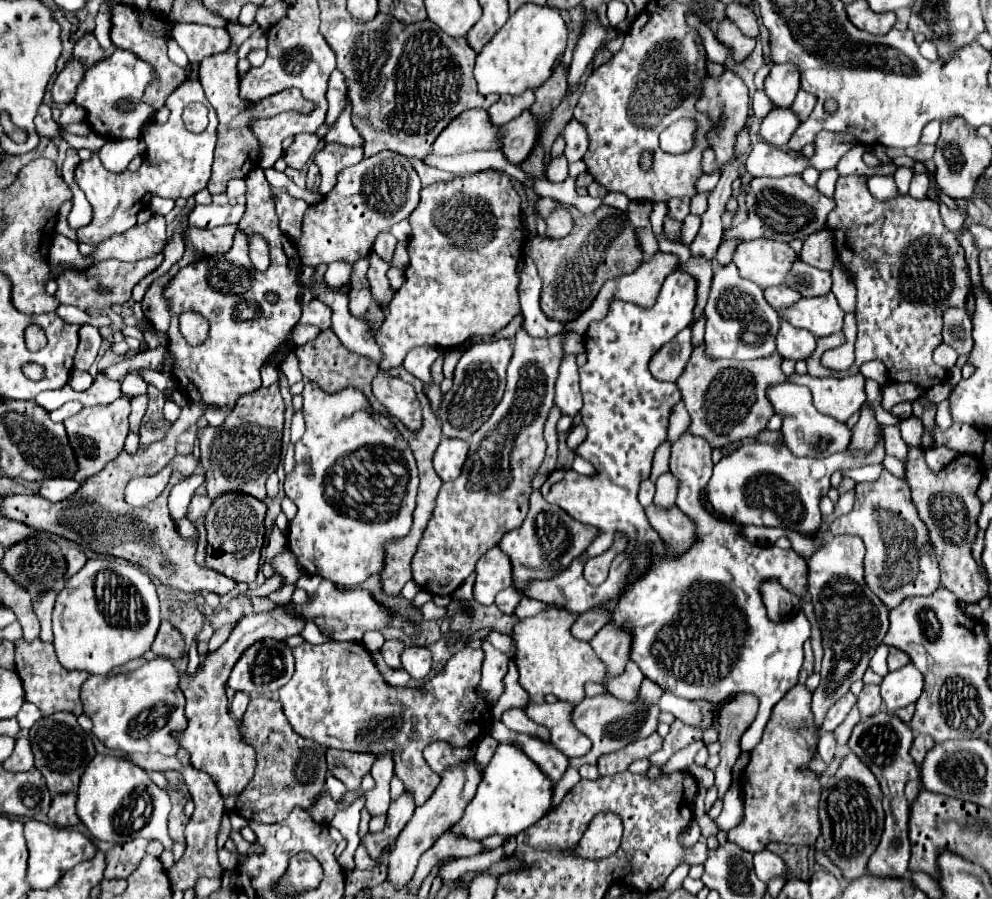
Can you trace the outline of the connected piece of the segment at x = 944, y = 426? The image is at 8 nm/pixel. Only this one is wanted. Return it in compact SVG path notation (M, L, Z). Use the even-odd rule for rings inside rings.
M945 400L945 410L937 410L936 413L936 424L940 430L947 430L952 424L952 418L950 415L949 401Z

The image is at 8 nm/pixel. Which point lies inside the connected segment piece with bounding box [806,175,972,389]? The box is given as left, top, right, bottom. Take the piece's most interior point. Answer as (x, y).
(907, 267)

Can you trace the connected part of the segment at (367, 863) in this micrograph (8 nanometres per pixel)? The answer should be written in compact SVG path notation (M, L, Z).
M358 845L356 855L354 855L354 861L356 861L356 867L360 867L360 869L370 869L370 867L378 865L372 857L368 857L368 851L364 849L364 845Z

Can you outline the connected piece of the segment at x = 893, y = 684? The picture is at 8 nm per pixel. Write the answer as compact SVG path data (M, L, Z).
M910 663L906 667L902 667L902 669L890 671L884 677L884 681L880 685L880 691L882 691L882 699L886 703L886 709L896 713L898 709L918 701L920 693L924 691L924 677Z

